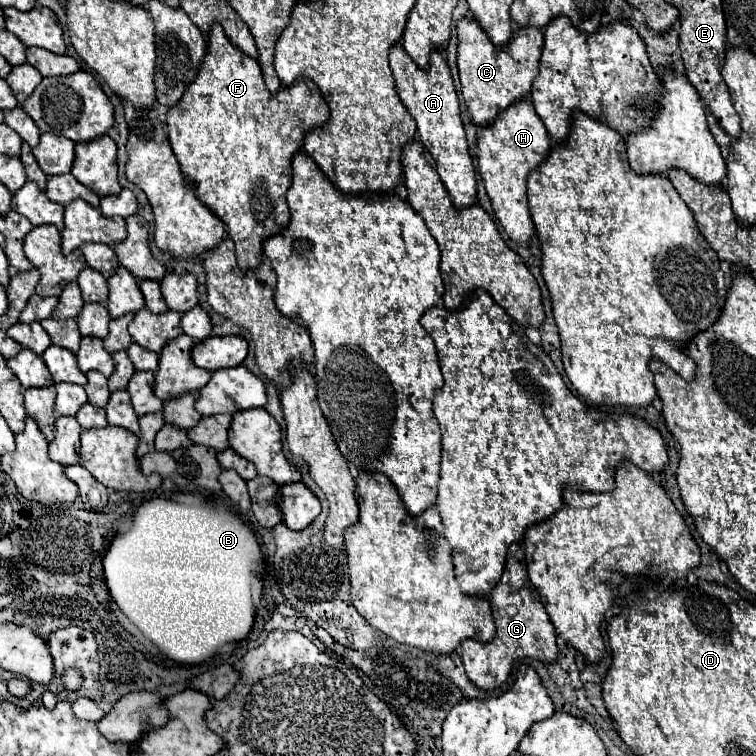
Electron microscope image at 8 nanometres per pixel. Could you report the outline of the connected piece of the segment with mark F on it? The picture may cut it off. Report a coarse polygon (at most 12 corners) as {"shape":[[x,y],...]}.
{"shape":[[220,23],[168,139],[240,271],[290,221],[292,155],[330,109],[270,93]]}

